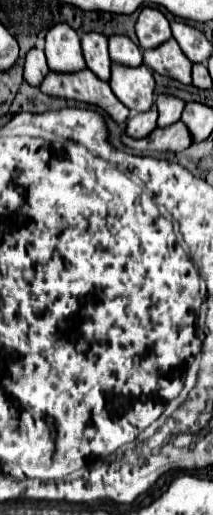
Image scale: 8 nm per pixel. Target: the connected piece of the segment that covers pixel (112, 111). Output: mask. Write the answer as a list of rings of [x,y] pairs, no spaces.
[[[83,68],[79,72],[69,72],[69,74],[49,70],[49,74],[41,82],[41,90],[49,96],[63,96],[63,98],[73,98],[73,100],[99,106],[115,122],[125,122],[129,118],[129,110],[117,100],[109,84],[97,78],[89,68]]]

